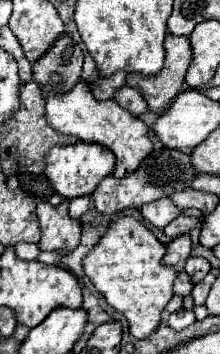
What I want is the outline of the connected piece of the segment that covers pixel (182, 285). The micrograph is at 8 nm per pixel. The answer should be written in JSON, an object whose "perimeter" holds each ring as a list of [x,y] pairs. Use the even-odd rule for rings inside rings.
{"perimeter":[[[181,271],[181,273],[179,273],[179,277],[177,277],[177,281],[175,281],[175,285],[173,285],[175,295],[185,297],[185,295],[189,295],[189,293],[191,293],[191,289],[193,289],[193,281],[189,279],[189,275],[185,275],[185,271]]]}

